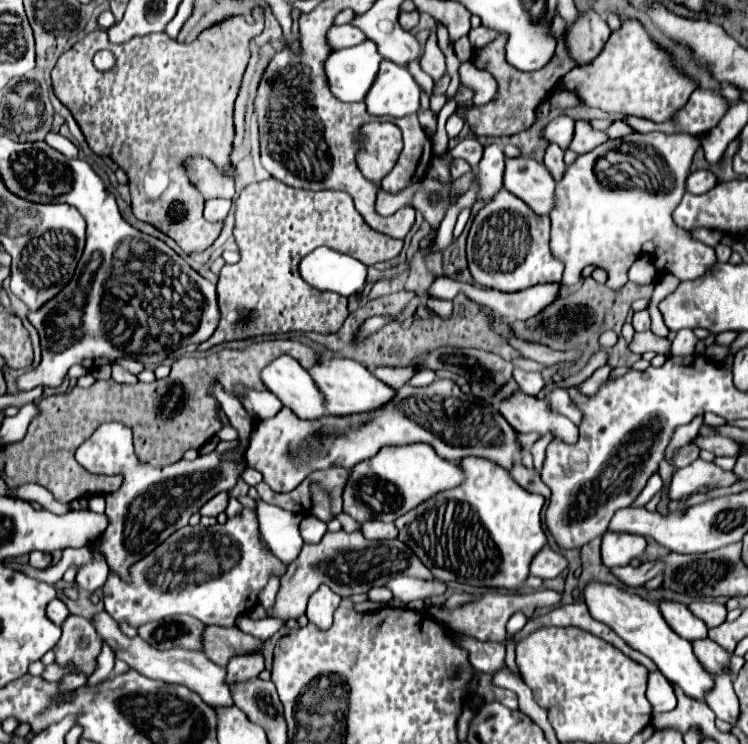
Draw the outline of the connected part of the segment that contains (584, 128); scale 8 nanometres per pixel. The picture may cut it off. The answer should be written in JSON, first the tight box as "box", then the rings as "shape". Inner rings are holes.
{"box":[570,120,608,154],"shape":[[[578,120],[576,128],[574,128],[574,140],[570,144],[570,150],[578,152],[578,154],[586,154],[586,152],[594,150],[596,146],[604,144],[606,140],[608,140],[606,132],[594,130],[590,126],[590,122],[586,122],[586,120]]]}

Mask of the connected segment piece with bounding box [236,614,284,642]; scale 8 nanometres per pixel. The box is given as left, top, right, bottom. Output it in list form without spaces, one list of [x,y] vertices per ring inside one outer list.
[[[246,614],[236,618],[236,626],[238,626],[242,632],[248,632],[250,636],[254,636],[254,638],[258,638],[258,640],[262,640],[262,642],[268,640],[274,632],[278,632],[278,628],[280,628],[282,624],[284,624],[282,620],[274,620],[274,618],[252,620],[252,618],[248,618]]]

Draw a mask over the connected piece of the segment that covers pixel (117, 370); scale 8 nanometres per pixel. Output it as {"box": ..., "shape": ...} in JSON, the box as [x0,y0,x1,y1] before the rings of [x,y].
{"box":[112,366,138,384],"shape":[[[114,366],[114,368],[112,368],[112,380],[116,380],[116,382],[126,382],[126,384],[136,384],[136,382],[138,382],[138,378],[136,378],[132,372],[128,372],[128,370],[120,368],[120,366]]]}

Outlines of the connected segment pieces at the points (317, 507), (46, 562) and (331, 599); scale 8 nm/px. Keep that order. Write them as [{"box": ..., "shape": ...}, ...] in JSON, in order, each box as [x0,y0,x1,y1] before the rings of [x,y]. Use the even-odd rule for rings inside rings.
[{"box":[310,486,332,522],"shape":[[[314,486],[314,490],[312,490],[312,498],[314,498],[314,508],[310,510],[310,514],[316,516],[316,518],[320,518],[320,520],[324,520],[324,522],[328,522],[328,520],[332,518],[332,514],[330,514],[330,498],[328,498],[328,494],[326,494],[322,488]]]},{"box":[30,552,52,570],"shape":[[[32,552],[30,554],[30,566],[34,566],[34,568],[38,568],[38,570],[44,570],[44,568],[48,568],[52,564],[52,554],[44,554],[44,552]]]},{"box":[306,584,340,630],"shape":[[[326,584],[320,586],[310,598],[308,598],[308,610],[306,616],[312,624],[316,624],[320,630],[326,630],[332,626],[332,614],[340,604],[340,596],[334,594]]]}]

